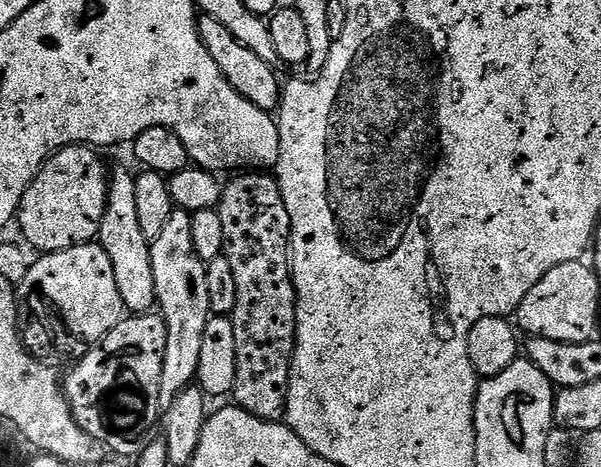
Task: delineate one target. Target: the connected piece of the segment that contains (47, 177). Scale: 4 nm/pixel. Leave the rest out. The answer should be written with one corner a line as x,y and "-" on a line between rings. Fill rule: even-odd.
88,145
62,147
42,163
40,173
33,179
33,184
23,197
19,212
19,224
21,223
21,231
26,239
24,242
30,248
38,247
38,252
41,253
62,251
75,245
92,243
98,238
101,222
109,205
111,171
110,168
105,168
104,161
97,155
100,154

